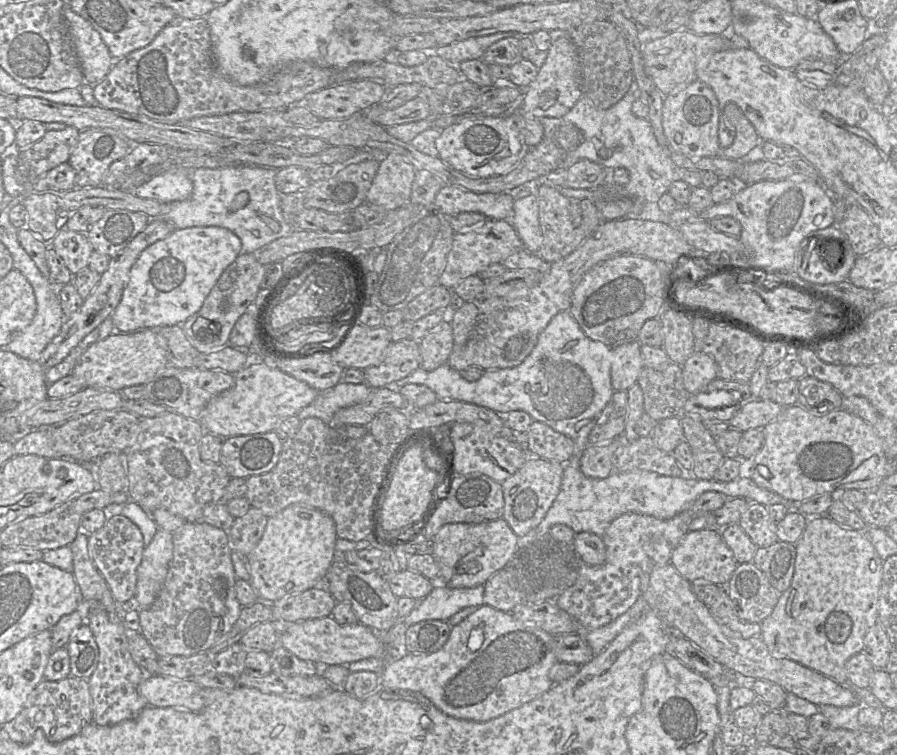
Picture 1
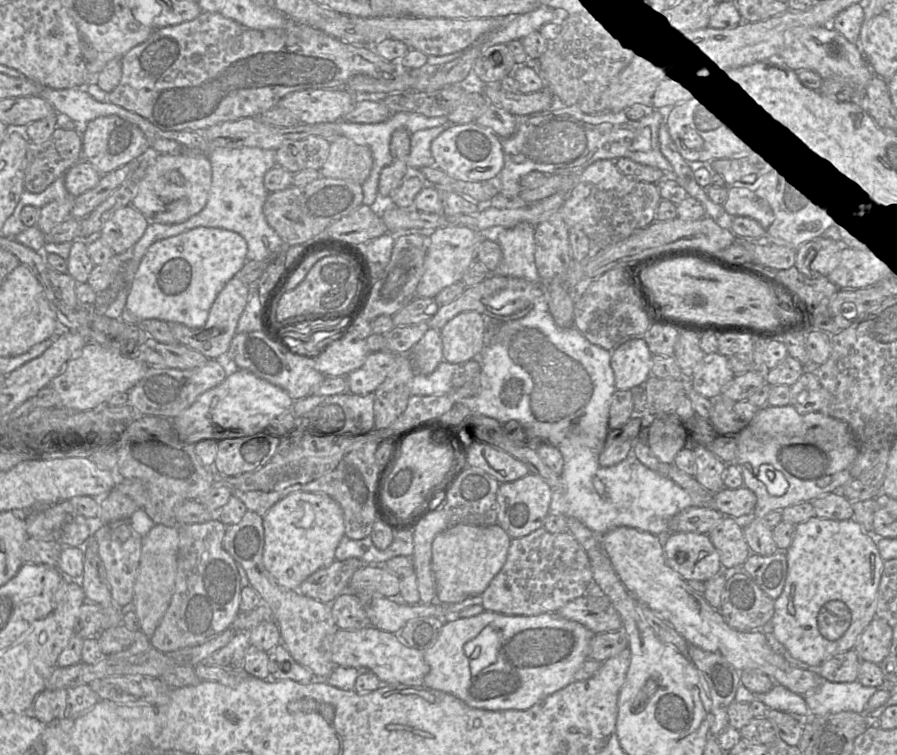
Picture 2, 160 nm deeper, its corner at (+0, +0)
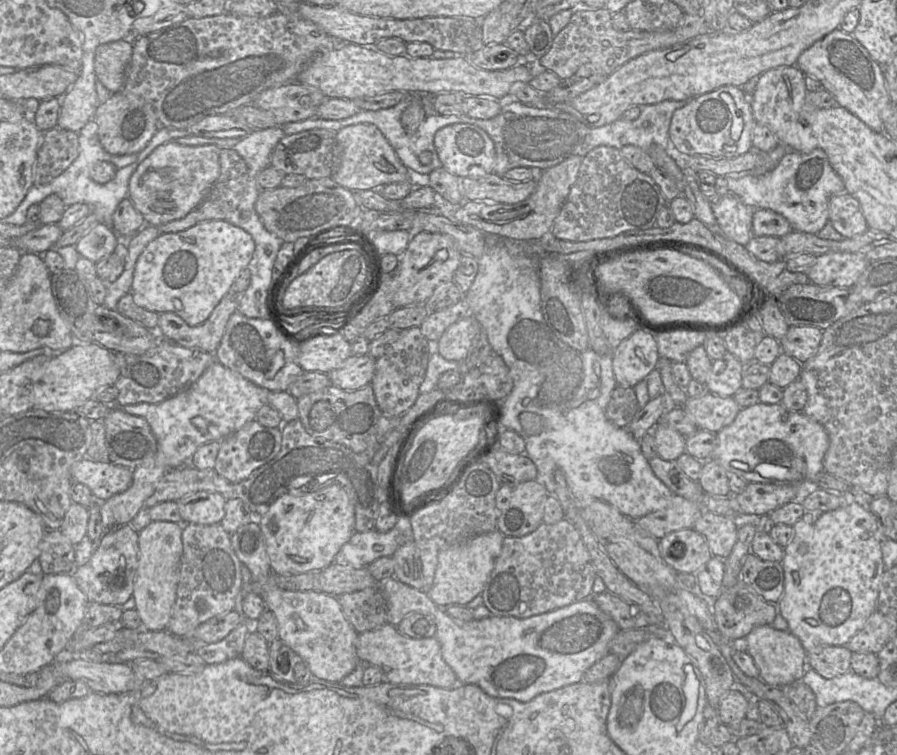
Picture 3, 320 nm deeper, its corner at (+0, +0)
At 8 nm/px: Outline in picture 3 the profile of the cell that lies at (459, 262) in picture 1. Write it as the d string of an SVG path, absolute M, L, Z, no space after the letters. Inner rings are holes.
M420 231L412 236L404 252L397 255L398 266L391 274L394 310L425 302L440 283L453 281L462 255L457 242L448 234Z

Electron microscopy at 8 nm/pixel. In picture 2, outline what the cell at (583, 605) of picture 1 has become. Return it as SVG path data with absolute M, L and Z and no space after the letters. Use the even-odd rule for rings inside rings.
M745 486L736 489L722 488L714 494L712 506L724 516L743 520L753 512L756 501L754 492Z

